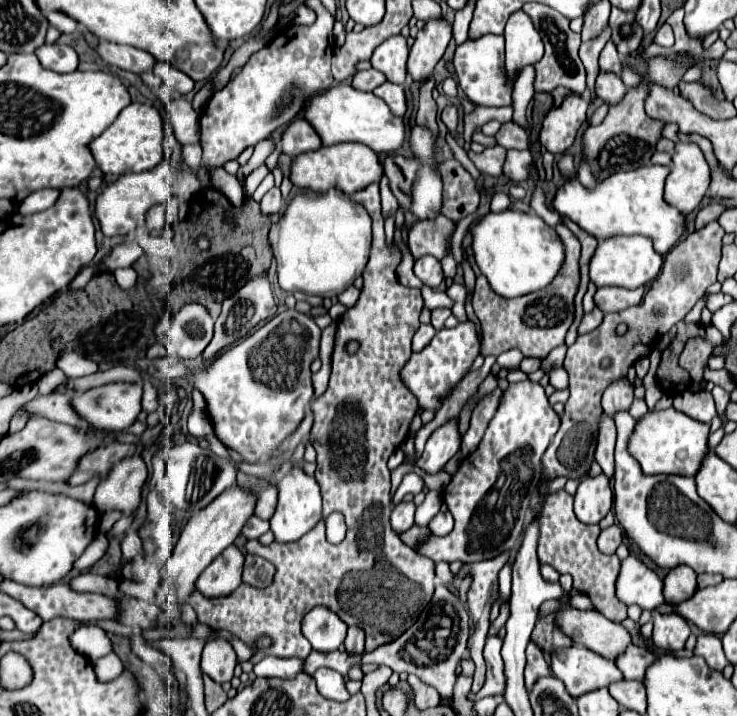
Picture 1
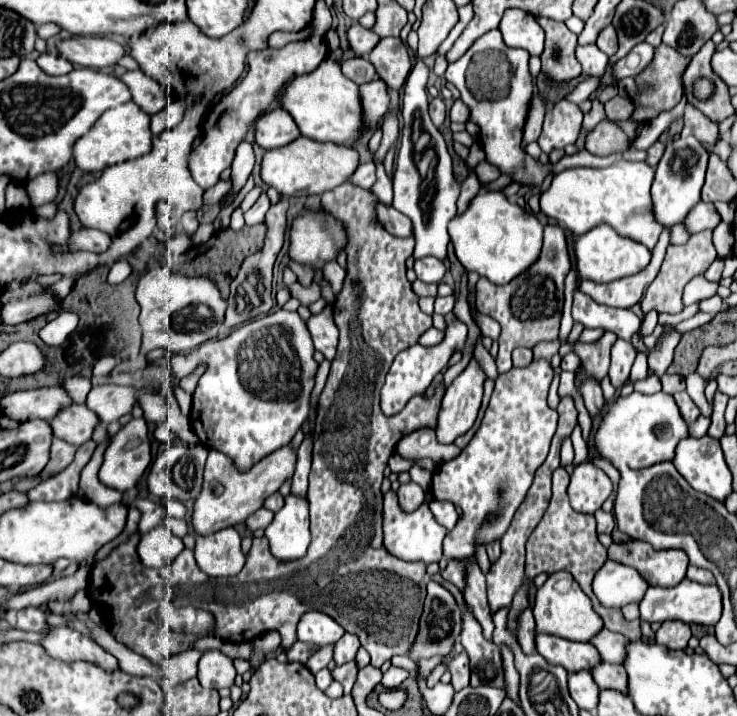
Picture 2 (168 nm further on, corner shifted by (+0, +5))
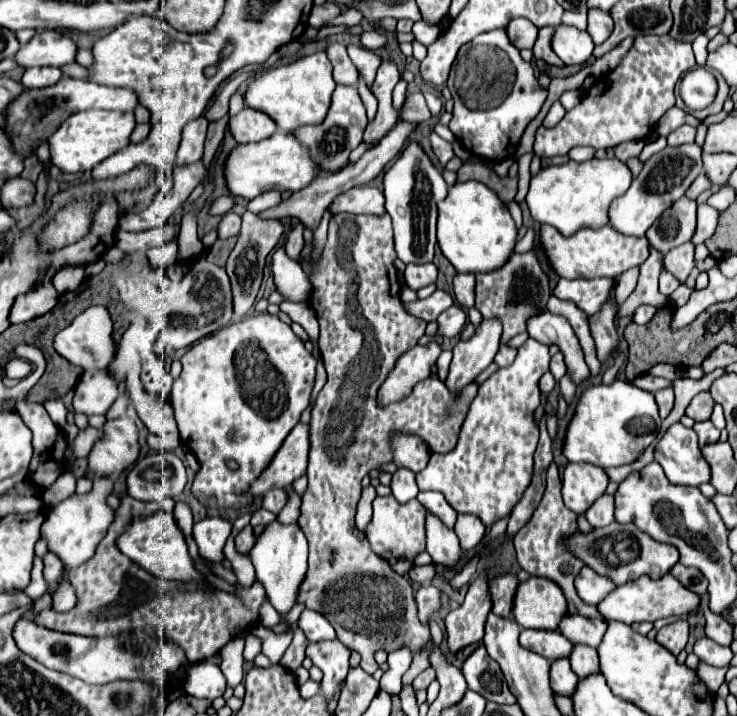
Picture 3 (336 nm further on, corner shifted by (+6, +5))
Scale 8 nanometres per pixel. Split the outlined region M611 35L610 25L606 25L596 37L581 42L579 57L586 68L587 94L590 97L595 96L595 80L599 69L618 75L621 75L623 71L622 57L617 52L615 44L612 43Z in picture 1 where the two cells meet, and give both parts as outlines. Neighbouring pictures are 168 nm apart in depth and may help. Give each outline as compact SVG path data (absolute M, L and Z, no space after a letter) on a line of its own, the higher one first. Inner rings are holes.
M606 25L597 33L596 37L587 41L582 41L580 45L579 57L582 64L585 66L587 72L587 94L590 97L595 96L595 80L597 72L599 72L599 56L602 52L604 45L611 39L612 30L610 25Z
M608 40L604 45L602 52L599 56L599 69L614 72L621 75L623 67L621 64L622 57L617 52L616 46L612 43L612 40Z

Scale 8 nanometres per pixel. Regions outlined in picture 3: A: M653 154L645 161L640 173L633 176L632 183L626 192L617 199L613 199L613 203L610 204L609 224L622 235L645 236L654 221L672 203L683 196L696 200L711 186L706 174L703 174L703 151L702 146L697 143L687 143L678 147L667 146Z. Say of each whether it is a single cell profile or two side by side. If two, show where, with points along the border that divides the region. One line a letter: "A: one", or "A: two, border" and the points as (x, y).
A: two, border (702, 174), (684, 191), (685, 195)

